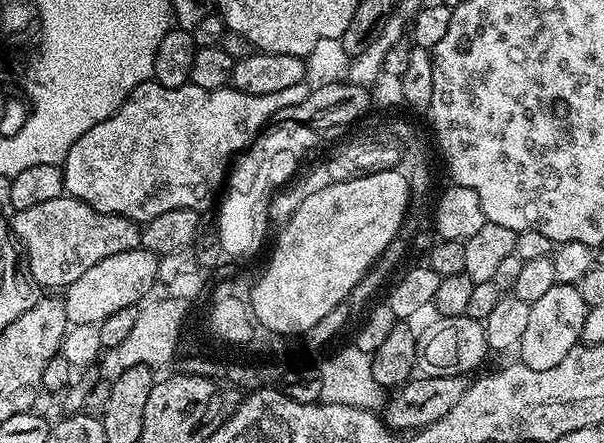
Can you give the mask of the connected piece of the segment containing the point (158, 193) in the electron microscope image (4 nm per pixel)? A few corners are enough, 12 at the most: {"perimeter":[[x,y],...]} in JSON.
{"perimeter":[[142,80],[78,137],[64,192],[144,223],[197,209],[302,103]]}

